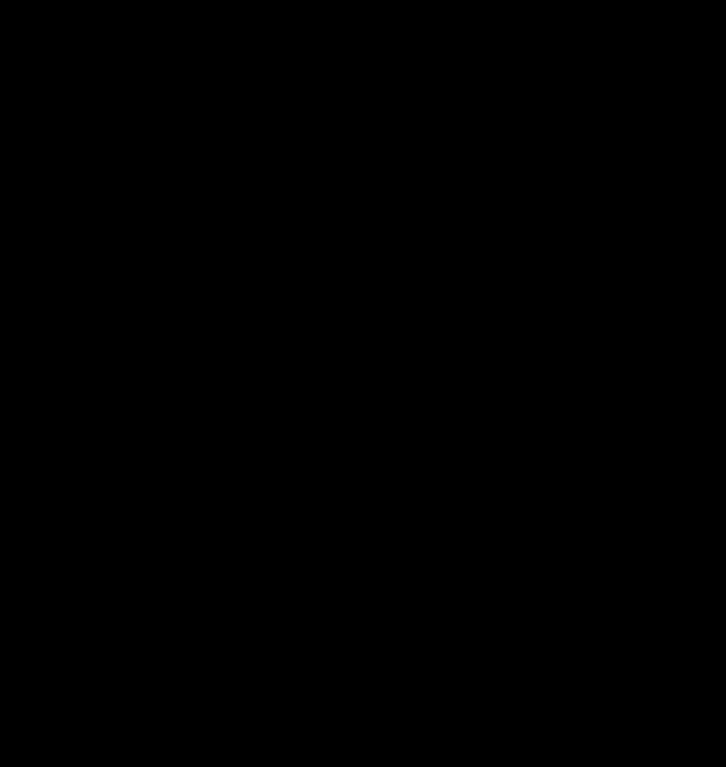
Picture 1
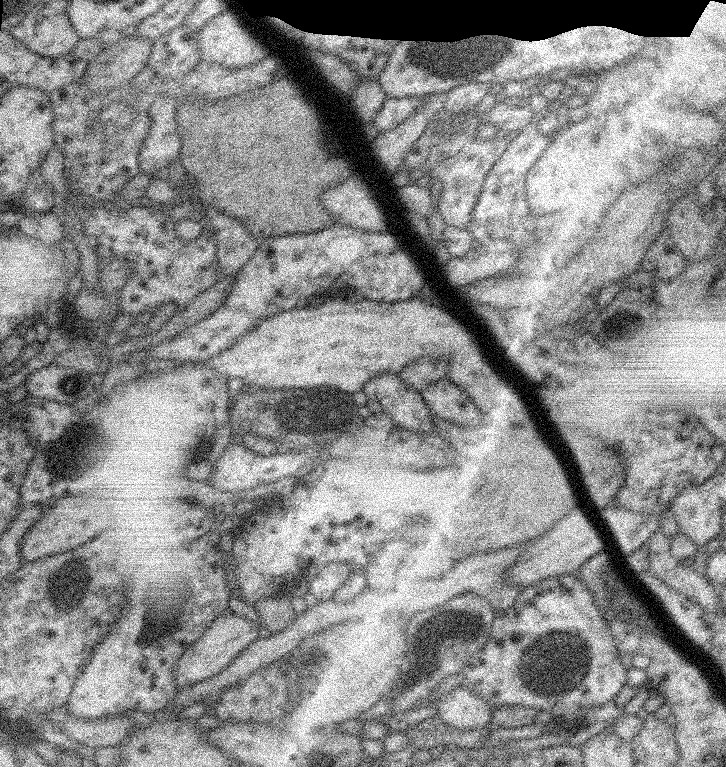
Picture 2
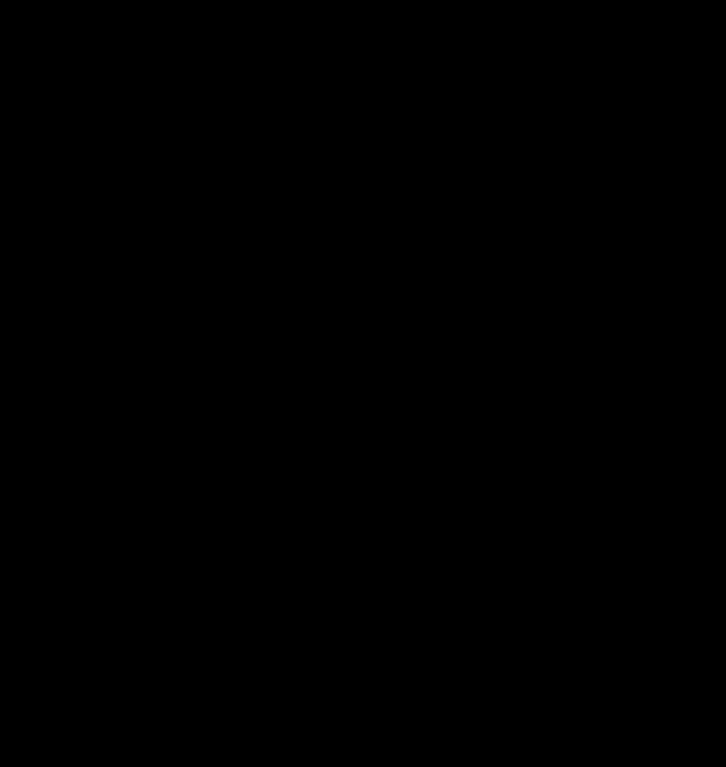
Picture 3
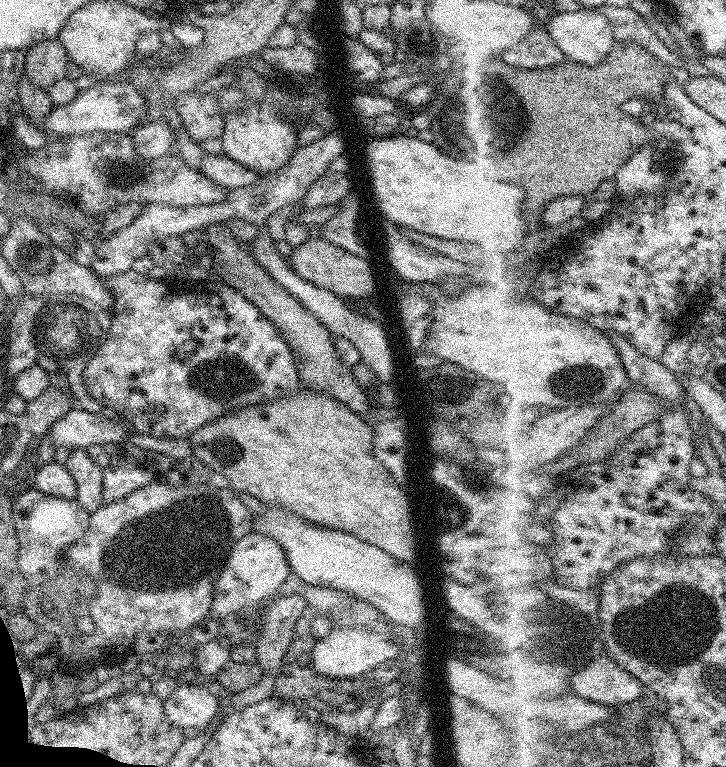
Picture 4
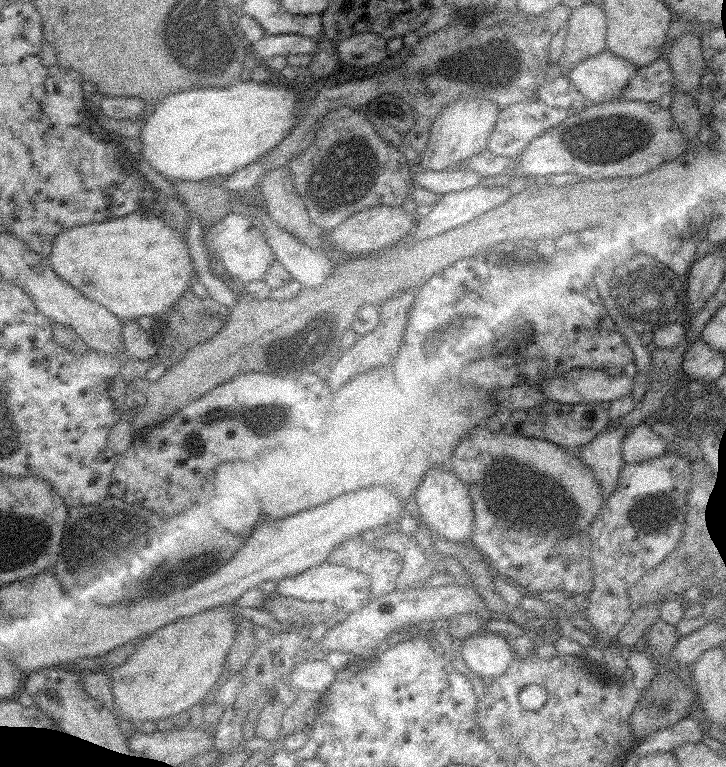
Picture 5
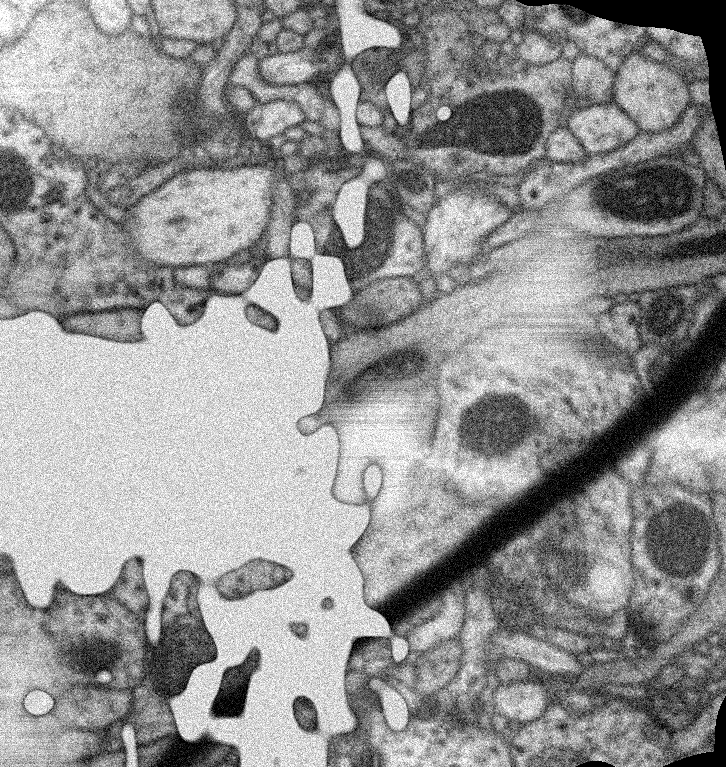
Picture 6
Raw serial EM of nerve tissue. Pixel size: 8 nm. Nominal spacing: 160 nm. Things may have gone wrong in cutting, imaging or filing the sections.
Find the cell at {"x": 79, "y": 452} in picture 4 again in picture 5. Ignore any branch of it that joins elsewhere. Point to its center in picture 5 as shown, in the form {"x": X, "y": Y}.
{"x": 603, "y": 457}

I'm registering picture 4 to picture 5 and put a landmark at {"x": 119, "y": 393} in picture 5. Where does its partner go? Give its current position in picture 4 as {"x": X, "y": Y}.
{"x": 543, "y": 485}

